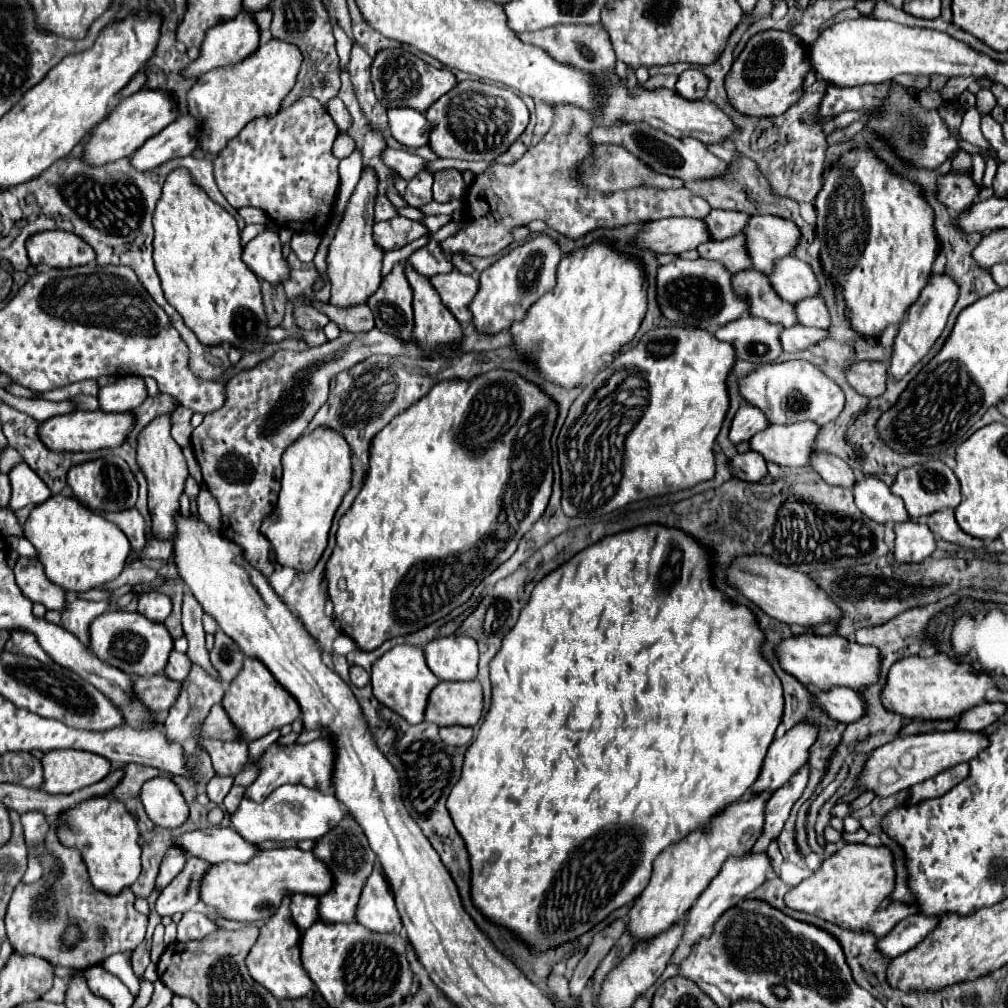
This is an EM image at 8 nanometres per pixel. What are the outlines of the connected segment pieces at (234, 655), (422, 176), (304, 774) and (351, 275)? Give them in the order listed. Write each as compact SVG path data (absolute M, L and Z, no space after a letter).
M224 631L216 633L214 649L210 651L210 663L218 671L220 677L224 677L224 683L228 683L240 669L242 669L244 655L240 649L236 649L236 643L224 635Z
M420 171L414 179L408 181L408 187L402 199L410 207L422 207L432 201L432 175L428 171Z
M320 737L308 745L288 745L278 747L276 743L268 747L264 757L256 763L260 767L258 779L246 789L246 797L252 797L254 801L264 801L276 787L286 783L302 783L310 789L324 791L328 785L332 785L332 767L334 767L334 747L330 747L328 737Z
M364 171L354 195L350 197L350 203L346 207L344 219L338 225L336 237L330 243L328 249L328 279L332 285L332 297L330 303L336 307L352 307L362 305L368 301L368 297L378 289L382 283L382 249L376 249L376 243L372 241L372 213L374 213L374 197L376 197L376 175L374 171Z

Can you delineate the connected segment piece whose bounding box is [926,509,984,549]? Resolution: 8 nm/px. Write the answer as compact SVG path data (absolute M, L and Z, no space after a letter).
M942 509L938 513L932 513L926 523L938 539L944 539L948 543L954 543L954 545L960 545L966 549L982 549L984 547L984 543L980 539L970 537L968 533L964 533L958 527L956 517L954 517L954 509Z

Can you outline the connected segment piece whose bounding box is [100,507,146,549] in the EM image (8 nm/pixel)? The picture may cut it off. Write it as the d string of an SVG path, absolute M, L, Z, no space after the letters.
M136 507L124 509L124 511L114 511L114 513L110 513L110 511L108 513L100 511L100 513L124 531L132 549L140 549L146 543L146 523L144 523L144 517L140 515L140 511Z

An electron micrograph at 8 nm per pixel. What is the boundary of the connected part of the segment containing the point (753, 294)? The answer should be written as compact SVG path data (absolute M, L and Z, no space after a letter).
M756 269L736 273L732 277L732 289L738 297L748 301L748 313L752 317L766 319L768 323L780 323L782 327L796 325L796 317L792 317L792 305L780 301L780 297L772 293L766 275L756 273Z

